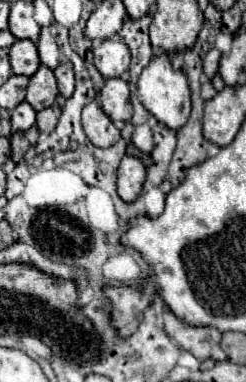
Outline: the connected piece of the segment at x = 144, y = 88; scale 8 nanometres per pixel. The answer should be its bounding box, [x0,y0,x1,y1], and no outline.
[139,52,191,130]

